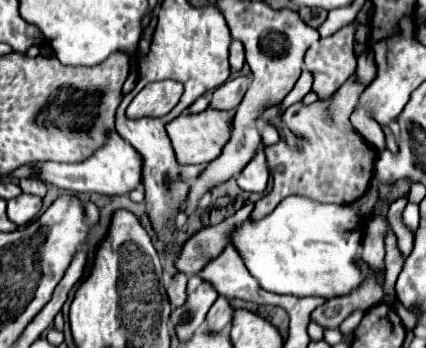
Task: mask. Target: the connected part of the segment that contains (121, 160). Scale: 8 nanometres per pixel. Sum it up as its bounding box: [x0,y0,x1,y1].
[31,133,141,195]

